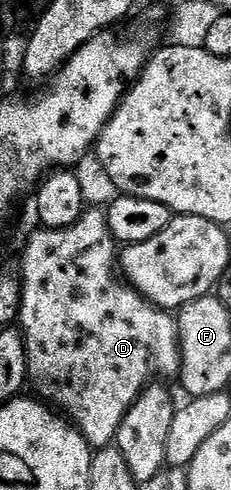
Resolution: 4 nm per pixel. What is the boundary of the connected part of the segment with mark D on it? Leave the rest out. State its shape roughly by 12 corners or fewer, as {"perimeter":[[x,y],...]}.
{"perimeter":[[103,209],[24,246],[27,385],[89,446],[180,372]]}

